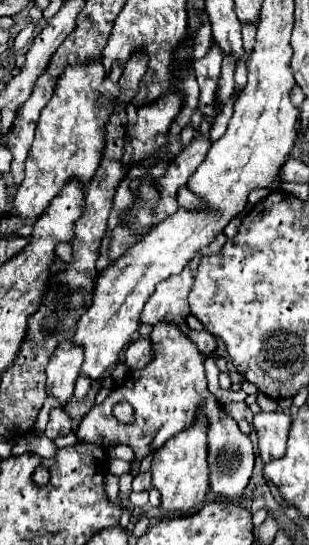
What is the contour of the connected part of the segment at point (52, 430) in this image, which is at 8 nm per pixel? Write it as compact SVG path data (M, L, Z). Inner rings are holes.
M52 408L50 412L50 422L46 426L46 436L50 440L58 438L58 436L64 436L64 434L70 434L72 432L72 424L70 424L70 416L60 410L60 408Z

